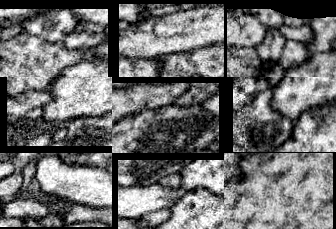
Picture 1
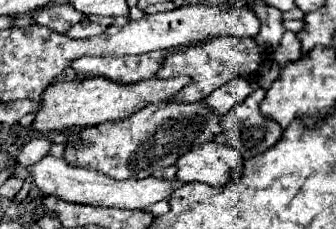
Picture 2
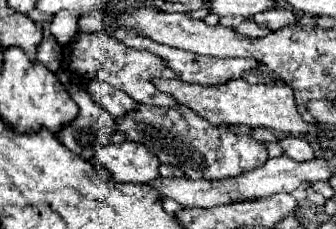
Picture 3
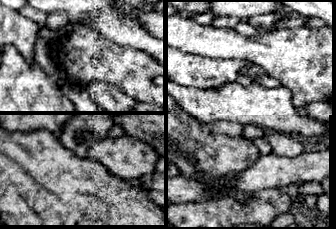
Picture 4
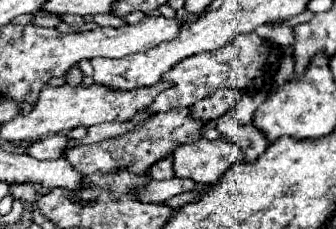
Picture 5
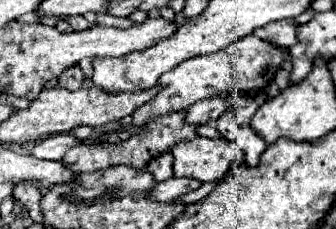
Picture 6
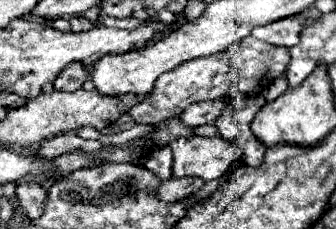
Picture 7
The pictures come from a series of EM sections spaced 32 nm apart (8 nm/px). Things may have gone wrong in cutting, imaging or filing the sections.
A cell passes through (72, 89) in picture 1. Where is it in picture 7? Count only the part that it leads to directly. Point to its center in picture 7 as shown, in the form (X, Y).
(52, 114)

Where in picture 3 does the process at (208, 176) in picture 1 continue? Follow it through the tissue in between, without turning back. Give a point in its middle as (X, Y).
(130, 162)

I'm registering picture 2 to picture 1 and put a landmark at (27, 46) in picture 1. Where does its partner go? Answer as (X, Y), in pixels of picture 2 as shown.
(31, 38)

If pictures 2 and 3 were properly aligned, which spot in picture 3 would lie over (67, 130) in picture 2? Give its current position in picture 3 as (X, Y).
(268, 130)

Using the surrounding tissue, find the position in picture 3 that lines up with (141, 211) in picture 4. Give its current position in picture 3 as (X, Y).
(146, 215)

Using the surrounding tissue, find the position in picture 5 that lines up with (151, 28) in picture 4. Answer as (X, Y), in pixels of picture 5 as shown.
(179, 32)

